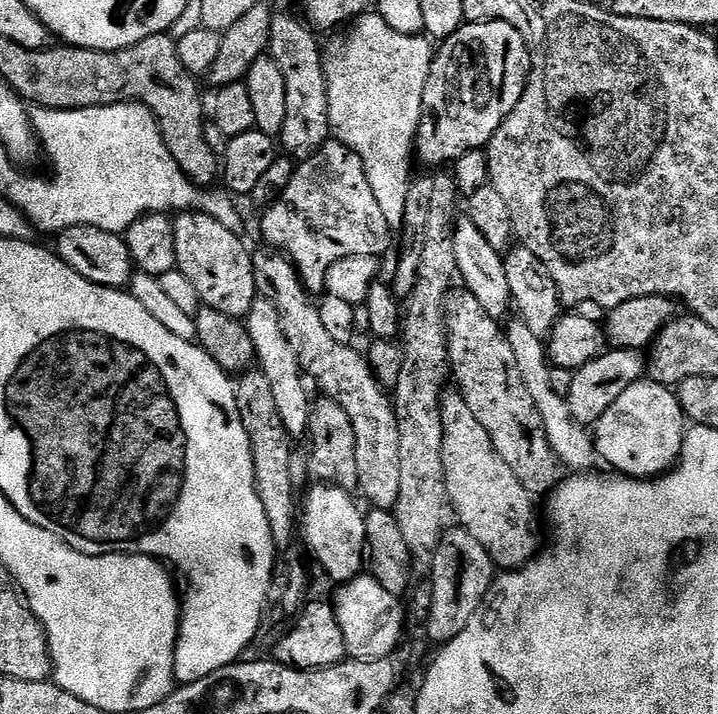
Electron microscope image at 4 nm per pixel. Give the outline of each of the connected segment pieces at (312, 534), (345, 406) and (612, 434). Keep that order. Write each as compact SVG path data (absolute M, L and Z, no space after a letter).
M318 482L311 485L309 490L305 502L304 499L302 502L302 538L304 536L311 552L336 583L349 582L361 573L364 566L365 513L352 500L353 495L343 488Z
M275 250L256 252L252 257L254 266L254 282L256 291L261 297L272 300L280 312L281 329L289 350L297 356L300 371L309 381L313 380L321 388L323 395L329 400L338 402L346 415L350 417L350 426L354 426L354 454L358 461L358 492L369 500L372 508L395 509L400 489L400 468L398 467L398 418L393 397L374 378L372 368L368 365L367 355L360 352L352 344L334 342L330 334L322 327L320 309L314 303L313 297L305 290L296 268L287 256Z
M645 378L629 386L610 406L610 410L606 410L606 414L602 414L602 418L596 421L594 441L599 459L608 463L609 469L622 476L633 476L635 480L650 480L676 467L684 445L685 431L686 417L675 391L667 384L655 384Z

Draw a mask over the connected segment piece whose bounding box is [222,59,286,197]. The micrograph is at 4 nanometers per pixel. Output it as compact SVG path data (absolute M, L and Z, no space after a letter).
M263 59L254 62L254 66L250 66L248 71L246 83L254 105L254 122L259 130L231 137L228 148L222 155L222 180L228 183L227 191L237 197L251 194L262 175L266 174L266 170L273 164L276 159L276 144L273 138L279 137L282 122L286 122L286 78L282 78L282 70L278 70L276 64Z

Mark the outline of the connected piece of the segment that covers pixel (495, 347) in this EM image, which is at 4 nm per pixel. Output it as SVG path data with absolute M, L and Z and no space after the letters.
M466 290L448 293L444 304L444 321L448 335L448 363L455 387L466 398L466 406L482 422L494 442L494 450L514 470L518 482L526 486L533 498L544 498L562 479L558 461L547 441L546 427L533 398L522 382L517 359L510 348L501 321L482 310L482 302Z

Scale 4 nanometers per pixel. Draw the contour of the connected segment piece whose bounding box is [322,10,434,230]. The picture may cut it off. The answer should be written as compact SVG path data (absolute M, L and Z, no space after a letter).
M376 10L366 12L363 16L357 16L355 20L347 25L346 31L348 31L348 33L346 33L345 36L333 35L331 37L333 40L330 41L329 44L325 43L322 48L324 77L326 78L326 86L328 87L328 117L330 118L330 126L332 127L331 135L334 137L335 143L346 146L354 154L358 154L358 158L362 158L362 170L366 170L366 182L370 182L370 190L374 193L374 199L377 200L378 206L382 210L382 215L386 218L389 228L398 230L403 225L403 215L406 207L406 190L414 176L414 171L412 172L411 166L413 160L412 151L416 131L420 128L423 90L426 87L427 75L430 73L431 62L434 55L434 44L427 35L411 36L410 34L402 34L398 30L394 30L380 17L379 11Z

